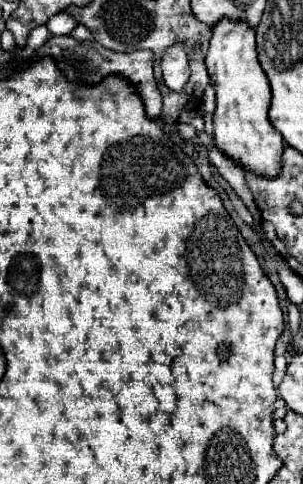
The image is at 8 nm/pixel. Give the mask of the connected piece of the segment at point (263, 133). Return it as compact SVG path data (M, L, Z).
M229 17L219 19L211 27L205 67L209 71L211 85L217 91L213 131L217 147L251 171L259 171L265 177L277 175L279 157L283 153L283 137L269 123L267 113L271 105L271 85L257 59L255 29L247 21L235 21Z

